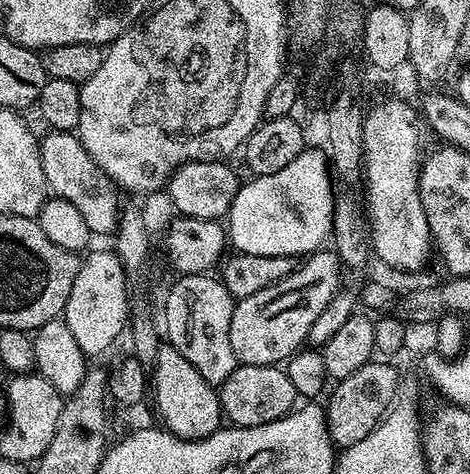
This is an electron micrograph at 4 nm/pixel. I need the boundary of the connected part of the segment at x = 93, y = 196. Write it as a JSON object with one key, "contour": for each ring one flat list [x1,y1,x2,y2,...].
{"contour":[[48,131,45,134,45,137,39,138,39,143,42,175,46,175,49,194,66,199,66,203,72,204,93,235,115,234,122,208,121,194,116,184,109,179,106,171,102,171,102,167,98,167,98,163,94,163,94,159,90,159,86,147,82,147,75,132]]}

